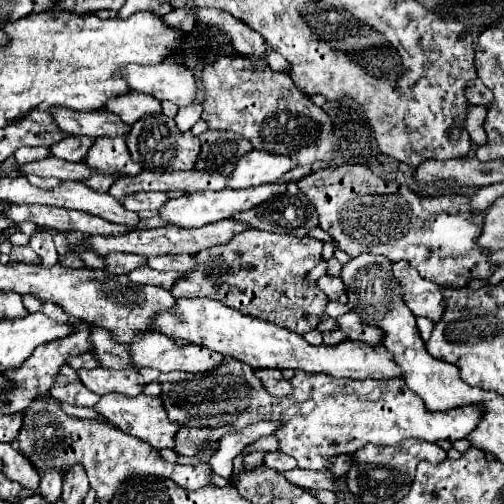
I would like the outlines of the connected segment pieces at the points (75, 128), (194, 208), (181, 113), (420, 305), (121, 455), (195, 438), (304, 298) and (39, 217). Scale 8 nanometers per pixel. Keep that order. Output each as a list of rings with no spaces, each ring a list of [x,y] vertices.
[[[49,109],[53,119],[67,135],[87,135],[87,137],[117,137],[127,135],[131,127],[123,123],[115,113],[109,111],[93,111],[81,113],[73,109]]]
[[[267,183],[267,185],[257,185],[257,187],[249,187],[249,189],[223,189],[223,191],[197,191],[197,193],[185,193],[177,199],[169,199],[167,205],[161,207],[159,217],[173,223],[173,225],[181,225],[181,227],[203,227],[207,223],[215,223],[221,219],[229,219],[239,211],[247,211],[253,209],[257,205],[261,205],[263,201],[269,201],[271,197],[277,197],[281,193],[285,193],[287,185],[285,183]]]
[[[193,103],[193,105],[187,105],[187,107],[179,107],[177,115],[175,115],[175,123],[181,131],[189,131],[199,119],[201,119],[201,105],[199,103]]]
[[[397,261],[393,265],[393,275],[401,285],[401,299],[415,313],[415,317],[427,317],[433,323],[441,321],[445,299],[437,283],[423,279],[407,261]]]
[[[41,397],[31,401],[31,405],[25,411],[25,425],[23,425],[17,441],[19,441],[21,453],[39,471],[49,469],[49,467],[65,471],[69,465],[81,463],[87,471],[91,489],[97,493],[99,501],[111,501],[117,487],[129,475],[135,475],[135,473],[169,477],[187,491],[195,491],[205,485],[211,485],[209,483],[209,473],[211,473],[209,463],[203,463],[197,467],[173,465],[173,463],[161,459],[157,449],[153,449],[151,445],[147,445],[145,441],[141,441],[137,437],[131,437],[131,435],[119,431],[113,425],[105,425],[105,423],[89,421],[89,419],[83,421],[77,417],[65,415],[55,399],[51,399],[49,403],[45,403]]]
[[[181,427],[177,433],[177,447],[175,453],[179,455],[197,455],[197,447],[203,441],[219,441],[229,427]]]
[[[249,229],[245,233],[239,233],[229,241],[227,245],[217,245],[205,251],[197,253],[197,269],[193,273],[187,273],[185,279],[177,281],[171,289],[175,299],[181,297],[209,297],[215,301],[221,301],[223,305],[229,305],[237,309],[243,315],[249,317],[259,317],[269,323],[287,327],[299,335],[317,329],[317,323],[325,311],[325,305],[329,303],[327,295],[317,289],[315,283],[307,281],[307,273],[321,261],[321,249],[323,243],[313,239],[313,237],[295,237],[287,233],[273,233],[269,231],[259,231],[259,229]]]
[[[11,205],[3,211],[15,223],[33,221],[39,227],[49,227],[55,231],[81,231],[85,235],[103,235],[103,237],[117,237],[125,235],[131,229],[125,225],[109,223],[101,217],[95,217],[85,211],[71,211],[71,209],[57,209],[49,205]]]

